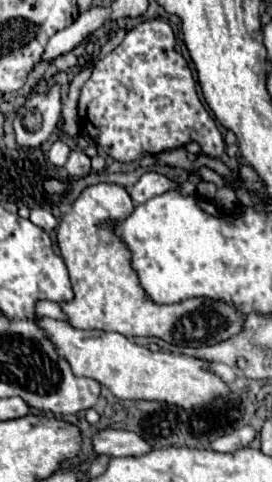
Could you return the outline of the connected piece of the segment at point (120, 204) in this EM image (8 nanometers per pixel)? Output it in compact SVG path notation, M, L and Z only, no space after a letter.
M99 183L87 187L77 197L71 211L61 219L57 229L57 245L69 269L75 293L73 301L61 303L69 323L77 329L117 331L121 335L133 337L159 337L179 347L217 345L241 333L245 323L243 313L227 301L195 297L173 305L153 303L145 289L141 289L137 273L133 273L125 241L121 241L121 237L117 237L117 233L105 225L105 221L125 221L133 209L133 199L125 187Z

